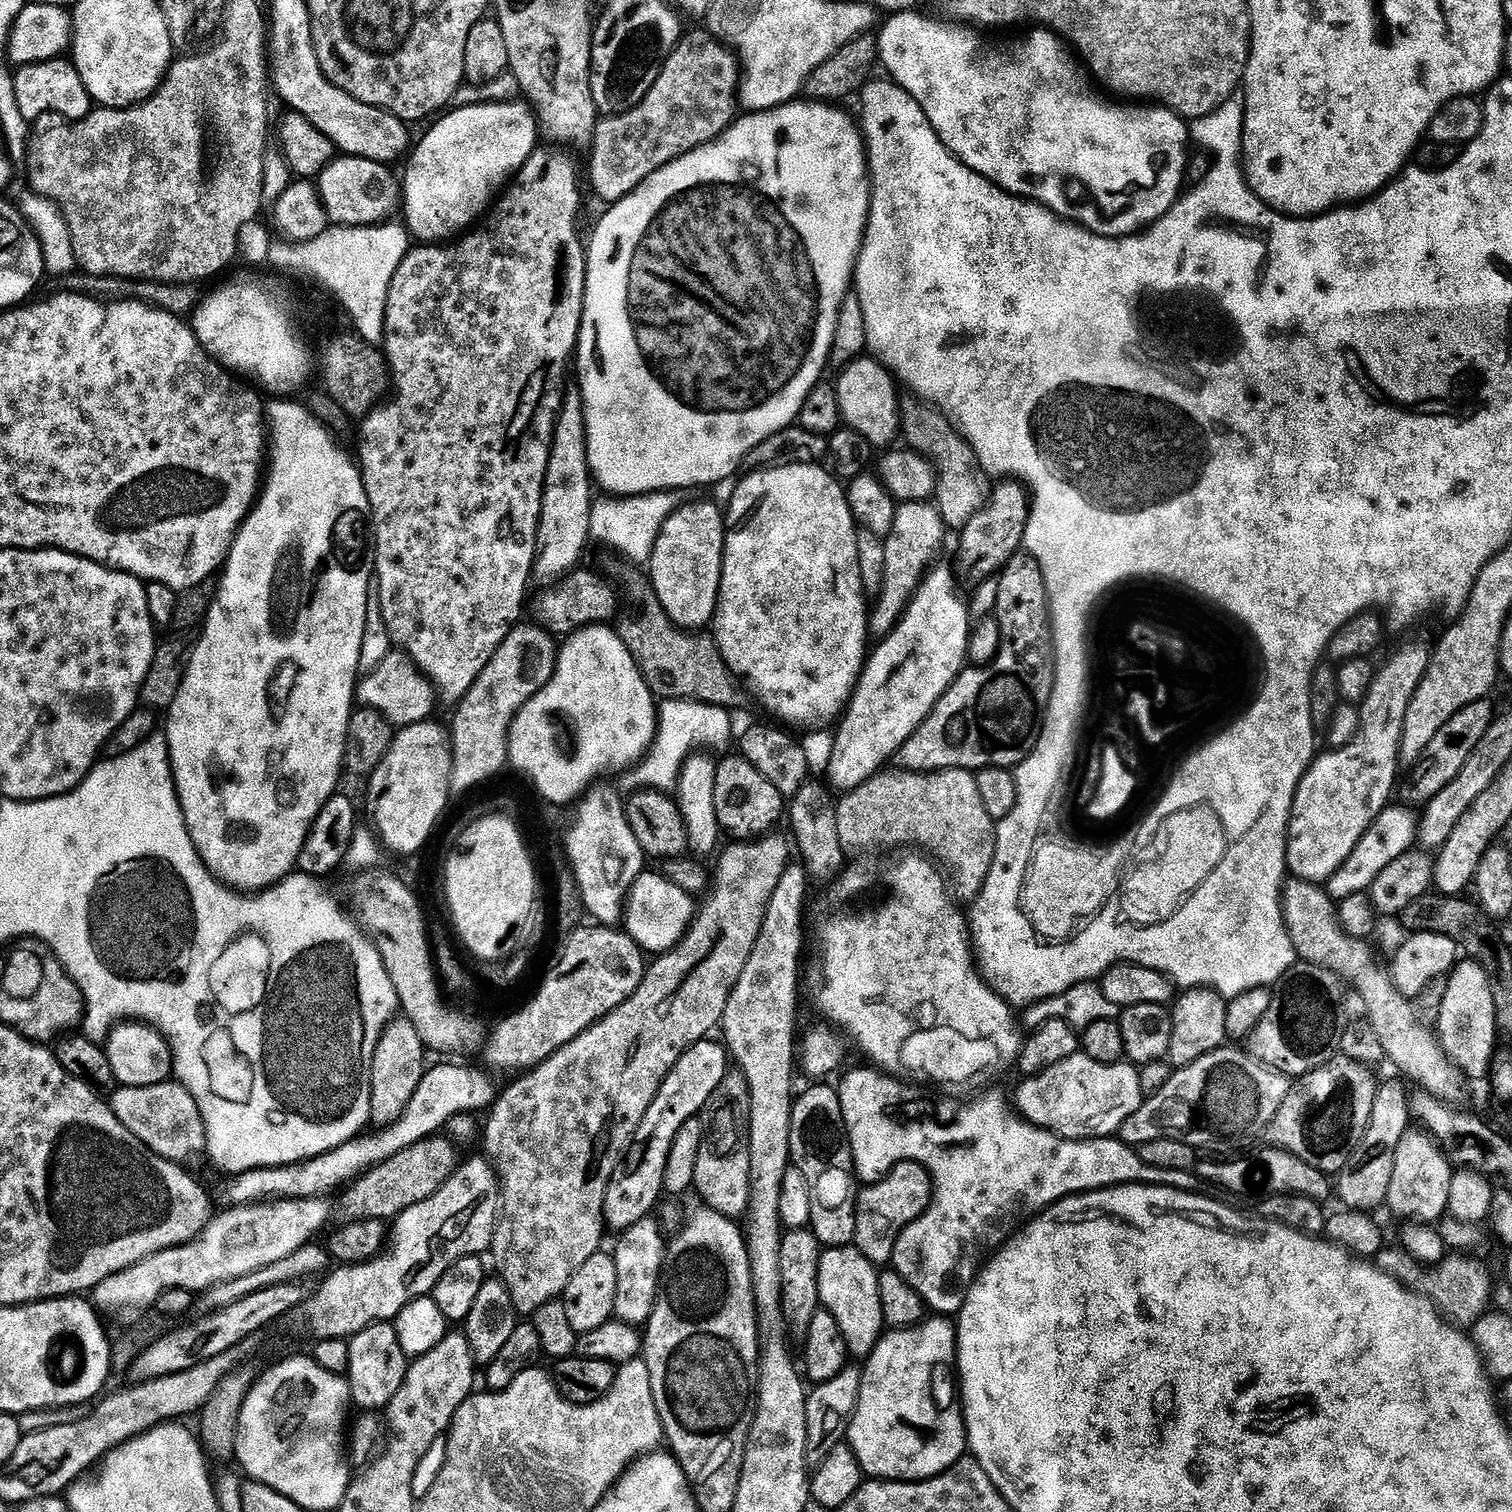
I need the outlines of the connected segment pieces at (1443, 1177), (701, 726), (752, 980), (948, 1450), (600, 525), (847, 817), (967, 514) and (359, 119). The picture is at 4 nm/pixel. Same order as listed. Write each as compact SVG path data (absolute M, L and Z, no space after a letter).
M1407 1131L1398 1144L1394 1172L1385 1203L1392 1213L1402 1218L1410 1218L1406 1220L1420 1224L1434 1224L1430 1222L1447 1213L1450 1186L1455 1171L1449 1157L1436 1141L1427 1133L1420 1132Z
M665 699L659 705L658 715L660 724L656 727L656 741L639 764L619 777L618 788L621 793L631 794L637 790L675 793L680 772L689 756L700 749L724 748L732 736L733 713L713 704L701 704L699 700Z
M789 866L784 871L782 878L778 882L778 890L774 890L770 906L766 910L766 918L762 922L762 930L758 934L758 942L754 946L754 950L750 954L750 958L746 962L746 970L742 970L742 978L738 978L738 982L734 986L734 990L730 994L730 998L726 1002L726 1010L724 1011L724 1019L722 1021L723 1039L726 1041L726 1047L730 1053L731 1059L740 1067L740 1072L744 1075L744 1080L748 1083L748 1093L746 1099L750 1106L750 1142L746 1149L746 1155L750 1158L750 1166L747 1168L747 1175L752 1175L750 1179L750 1201L749 1209L746 1213L748 1220L748 1228L746 1224L746 1239L748 1241L748 1257L752 1263L752 1281L754 1282L754 1294L756 1295L756 1314L759 1315L764 1312L764 1332L762 1333L762 1340L776 1340L776 1336L772 1336L772 1332L779 1332L782 1330L782 1301L780 1298L780 1291L782 1290L782 1278L780 1277L780 1238L782 1235L782 1223L779 1212L779 1198L782 1194L783 1179L786 1178L787 1170L792 1164L792 1155L790 1154L790 1118L792 1117L792 1106L794 1103L794 1091L792 1092L792 1067L797 1067L798 1064L798 1036L796 1040L796 1027L798 1027L798 1020L792 1016L792 1004L798 1000L800 996L800 955L804 952L804 903L808 900L808 882L810 876L802 867Z
M936 1314L925 1318L920 1323L907 1328L892 1328L885 1331L876 1343L876 1347L867 1353L865 1364L862 1364L860 1395L856 1408L848 1421L846 1443L852 1448L860 1463L863 1475L877 1480L929 1480L931 1476L942 1474L950 1466L954 1466L966 1455L968 1448L968 1431L964 1429L964 1413L961 1401L958 1399L958 1365L956 1363L956 1326L951 1319Z
M676 490L667 492L648 492L645 496L622 496L619 498L604 498L608 500L597 499L592 505L592 517L590 526L592 527L591 539L600 544L605 544L608 548L613 548L616 552L621 552L628 560L633 560L636 564L647 565L654 554L654 546L658 542L658 534L670 518L670 514L675 512L682 503L681 493Z
M945 768L942 772L888 771L877 772L839 797L836 810L841 846L846 850L850 844L884 844L888 850L895 850L899 844L917 844L925 848L920 849L925 853L933 852L928 854L946 869L957 901L975 901L994 862L997 826L997 821L986 814L986 802L978 794L975 775L962 768Z
M905 399L900 409L900 427L903 436L908 438L907 447L927 456L935 465L937 477L934 503L949 529L962 529L968 519L988 501L988 494L994 487L993 481L978 462L967 438L948 421L947 416L935 406L925 406L912 400Z
M296 16L296 20L284 20L280 28L270 28L270 34L276 38L270 56L280 56L280 85L275 88L278 96L288 103L291 111L310 118L310 122L314 122L314 126L318 126L318 130L322 130L343 155L391 165L392 160L409 151L409 125L405 121L384 108L358 102L324 76L316 48L312 45L312 20L300 20L300 16Z

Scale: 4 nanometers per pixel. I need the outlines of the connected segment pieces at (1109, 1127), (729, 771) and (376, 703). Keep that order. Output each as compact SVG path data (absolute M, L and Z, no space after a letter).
M1077 1054L1050 1066L1050 1070L1039 1072L1036 1076L1027 1077L1014 1096L1014 1104L1023 1119L1036 1128L1047 1128L1048 1131L1064 1140L1087 1140L1089 1138L1108 1138L1119 1133L1123 1123L1145 1102L1146 1095L1140 1081L1140 1068L1131 1062L1103 1064L1094 1062L1094 1058Z
M739 754L728 756L716 765L714 778L714 810L725 833L733 832L736 838L759 838L767 836L786 812L786 798L750 762Z
M400 650L391 651L381 664L372 672L367 673L357 683L357 701L365 708L372 708L377 713L383 715L395 727L401 728L406 725L425 723L431 716L435 704L438 704L438 697L435 688L407 653Z

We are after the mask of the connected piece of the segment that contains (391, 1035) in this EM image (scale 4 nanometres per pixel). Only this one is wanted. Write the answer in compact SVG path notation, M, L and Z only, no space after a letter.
M396 1018L384 1029L376 1056L373 1058L371 1074L373 1125L387 1126L400 1119L424 1077L424 1052L426 1053L426 1045L422 1042L416 1027L408 1019Z

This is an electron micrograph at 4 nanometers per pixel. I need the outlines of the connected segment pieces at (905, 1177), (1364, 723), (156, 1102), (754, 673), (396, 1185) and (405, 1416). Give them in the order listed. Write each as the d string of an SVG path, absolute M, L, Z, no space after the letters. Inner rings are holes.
M901 1160L879 1180L859 1189L856 1198L855 1247L871 1264L891 1265L894 1246L900 1242L900 1235L915 1220L919 1220L931 1201L932 1175L918 1162Z
M1412 640L1409 644L1402 645L1401 648L1385 662L1384 669L1382 669L1381 672L1379 669L1379 671L1373 675L1372 686L1368 691L1368 696L1362 701L1358 708L1360 714L1360 728L1356 732L1356 737L1344 748L1321 751L1308 768L1308 773L1304 775L1302 782L1297 786L1296 797L1293 798L1291 820L1289 822L1288 870L1293 877L1305 877L1312 884L1323 885L1347 862L1347 859L1354 853L1355 847L1358 846L1359 840L1366 834L1368 827L1382 814L1384 808L1389 806L1390 801L1393 799L1391 798L1392 787L1396 784L1396 768L1399 769L1401 767L1400 743L1402 742L1402 730L1406 722L1406 710L1410 706L1412 696L1416 693L1416 688L1420 685L1428 670L1428 665L1432 662L1432 654L1433 649L1431 647L1427 648L1420 640Z
M169 1078L154 1086L120 1086L112 1094L110 1107L118 1122L122 1122L134 1138L142 1141L156 1155L171 1160L177 1166L187 1165L187 1160L205 1155L208 1135L204 1129L204 1119L198 1110L198 1102L186 1086Z
M783 462L771 467L761 468L758 472L748 472L745 475L745 480L737 486L732 492L732 501L729 502L728 508L726 504L726 524L727 532L724 537L724 565L722 566L722 578L720 579L720 600L716 603L716 614L714 617L714 639L718 647L720 648L721 654L724 655L724 660L728 663L728 668L731 669L732 673L737 676L741 681L746 682L747 687L760 695L760 700L773 712L774 715L778 716L785 725L788 724L801 724L804 728L816 728L819 724L828 724L832 719L835 721L837 717L841 715L847 709L851 699L852 693L856 691L856 684L860 680L860 674L864 670L865 663L870 655L870 644L868 648L868 612L870 616L870 604L864 601L864 587L866 587L866 581L862 570L860 569L860 555L858 554L858 538L856 533L858 531L858 521L853 516L850 506L848 505L848 494L845 485L841 483L839 479L831 471L828 472L819 463L814 464L785 464Z
M435 1134L382 1161L352 1180L339 1193L340 1201L336 1204L338 1221L344 1224L372 1219L395 1221L404 1210L430 1198L444 1187L453 1172L457 1171L459 1160L456 1151L457 1145L447 1135Z
M450 1332L442 1342L424 1356L417 1357L408 1368L407 1376L384 1414L392 1441L383 1449L388 1458L402 1460L402 1466L392 1466L392 1476L396 1482L418 1482L420 1459L432 1448L436 1439L441 1439L451 1428L454 1414L469 1399L474 1388L476 1363L472 1347L465 1333ZM402 1454L402 1456L400 1456Z

